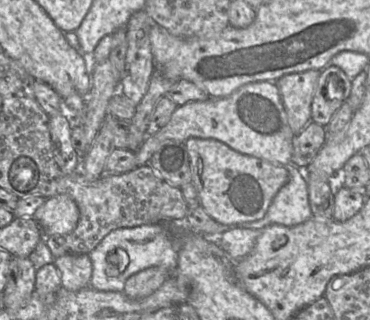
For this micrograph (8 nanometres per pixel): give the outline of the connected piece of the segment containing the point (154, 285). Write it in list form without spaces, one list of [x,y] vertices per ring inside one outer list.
[[[148,267],[126,280],[123,293],[133,300],[146,298],[155,292],[168,276],[169,273],[163,267]]]

